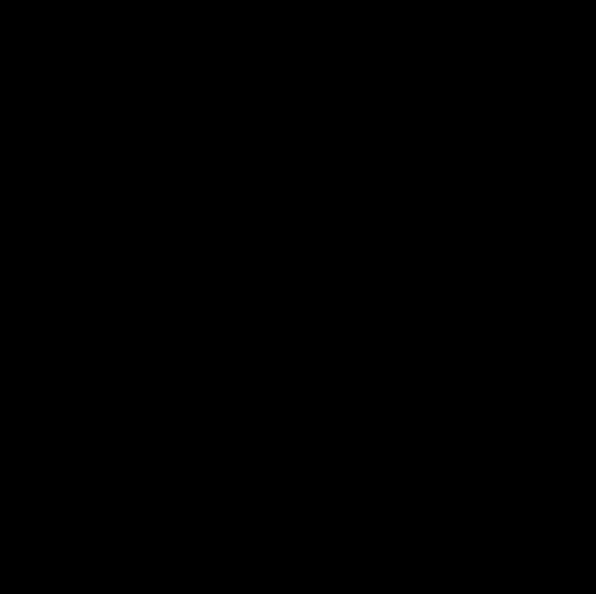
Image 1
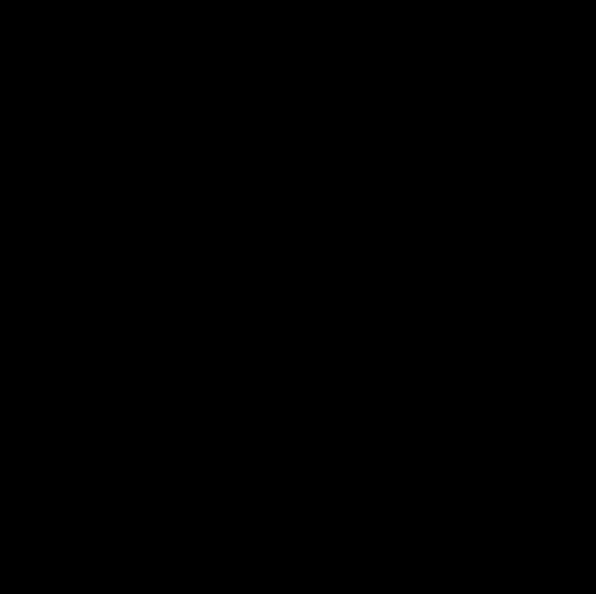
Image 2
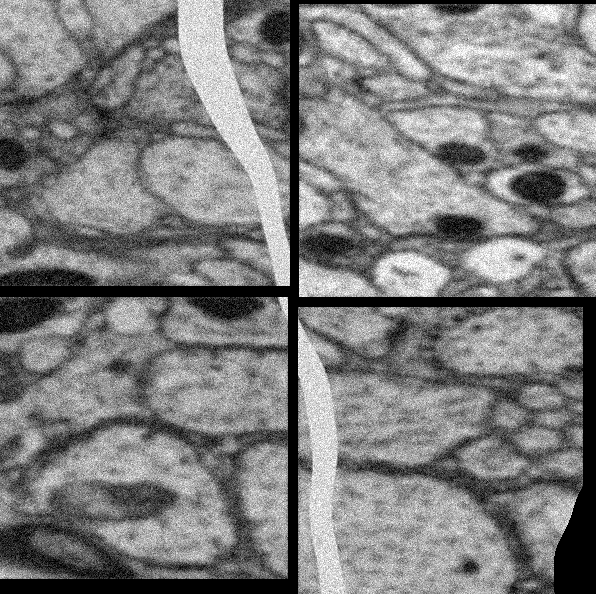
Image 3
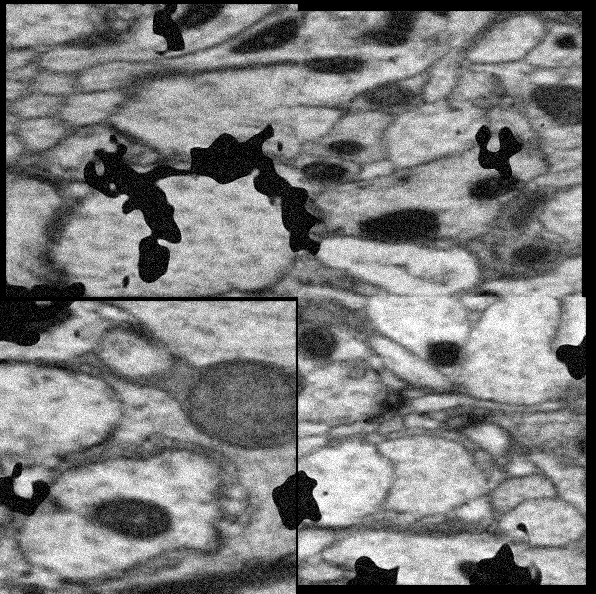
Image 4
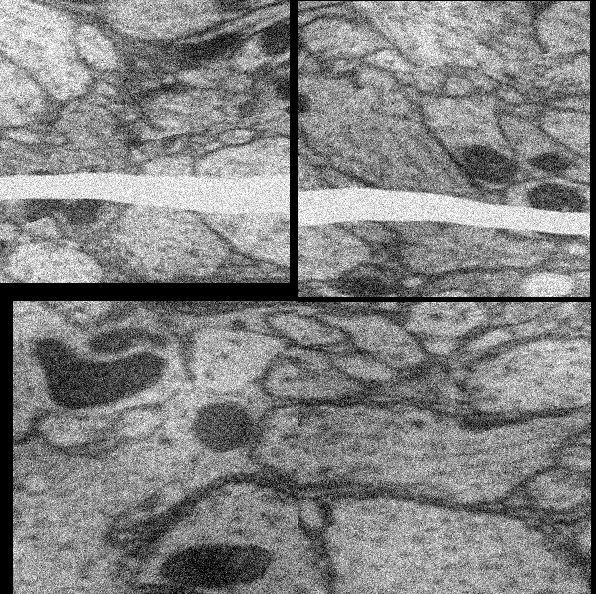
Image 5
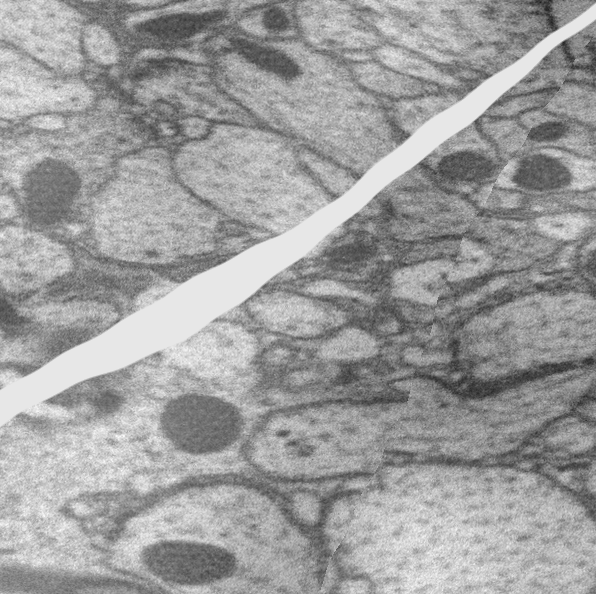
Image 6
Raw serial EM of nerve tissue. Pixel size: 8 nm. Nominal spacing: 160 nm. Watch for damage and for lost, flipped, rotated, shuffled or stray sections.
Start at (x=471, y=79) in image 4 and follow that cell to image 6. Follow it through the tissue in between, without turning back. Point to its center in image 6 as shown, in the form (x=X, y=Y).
(x=373, y=76)

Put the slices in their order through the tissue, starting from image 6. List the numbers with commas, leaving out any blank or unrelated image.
6, 5, 3, 4

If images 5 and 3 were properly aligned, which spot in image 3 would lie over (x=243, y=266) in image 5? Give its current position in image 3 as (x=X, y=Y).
(x=191, y=229)

